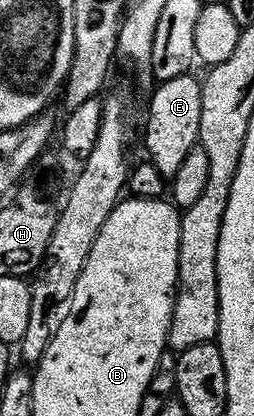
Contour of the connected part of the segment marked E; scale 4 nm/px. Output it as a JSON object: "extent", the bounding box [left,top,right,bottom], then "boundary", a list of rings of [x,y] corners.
{"extent":[144,73,202,180],"boundary":[[[191,73],[174,76],[174,80],[159,83],[151,91],[152,99],[148,102],[148,119],[144,122],[144,146],[148,149],[147,161],[158,168],[158,172],[166,180],[170,180],[178,172],[182,160],[200,141],[200,125],[202,124],[202,92],[201,79],[192,78]]]}

